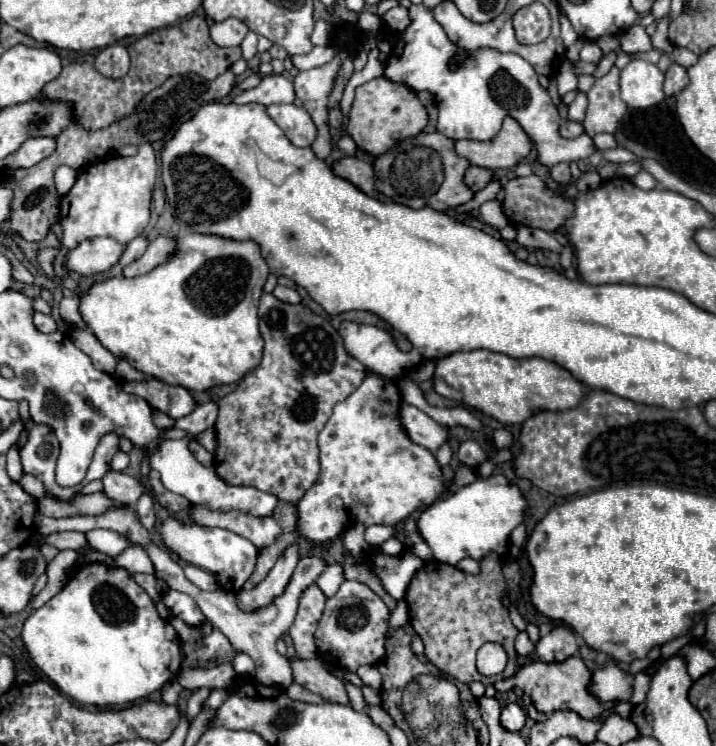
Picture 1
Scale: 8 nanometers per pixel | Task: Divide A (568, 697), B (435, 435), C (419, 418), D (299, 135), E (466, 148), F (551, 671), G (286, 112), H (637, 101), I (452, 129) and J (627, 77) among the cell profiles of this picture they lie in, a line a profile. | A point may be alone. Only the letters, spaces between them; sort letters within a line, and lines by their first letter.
A F
B C
D G
E
H J
I

